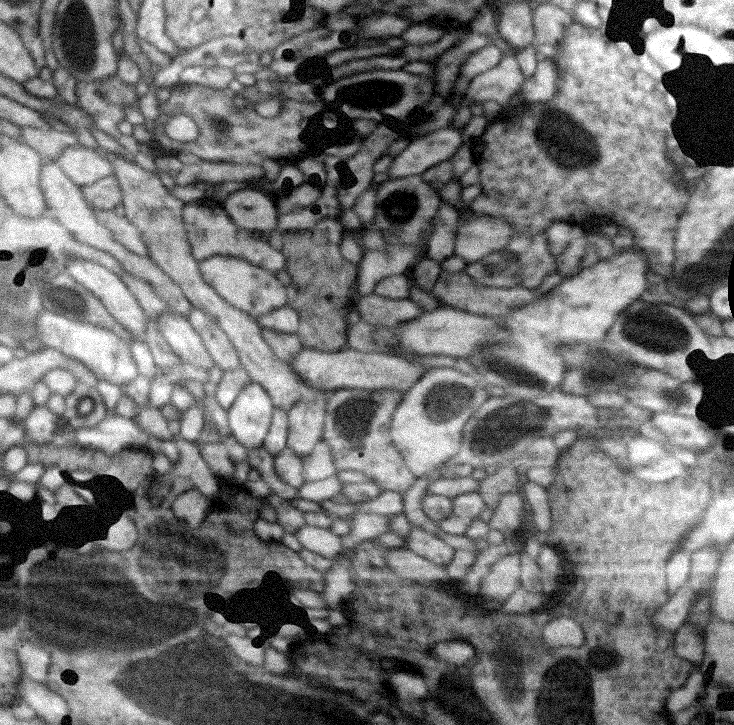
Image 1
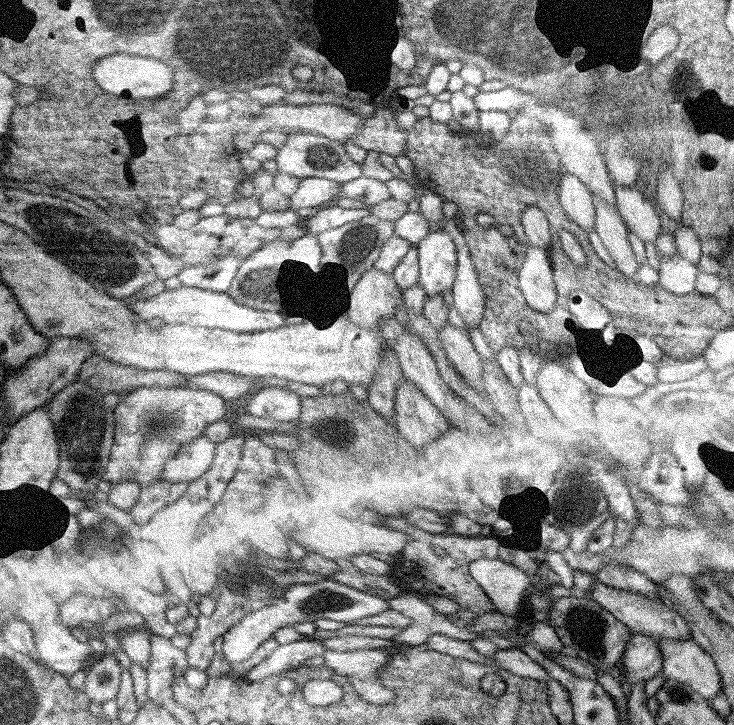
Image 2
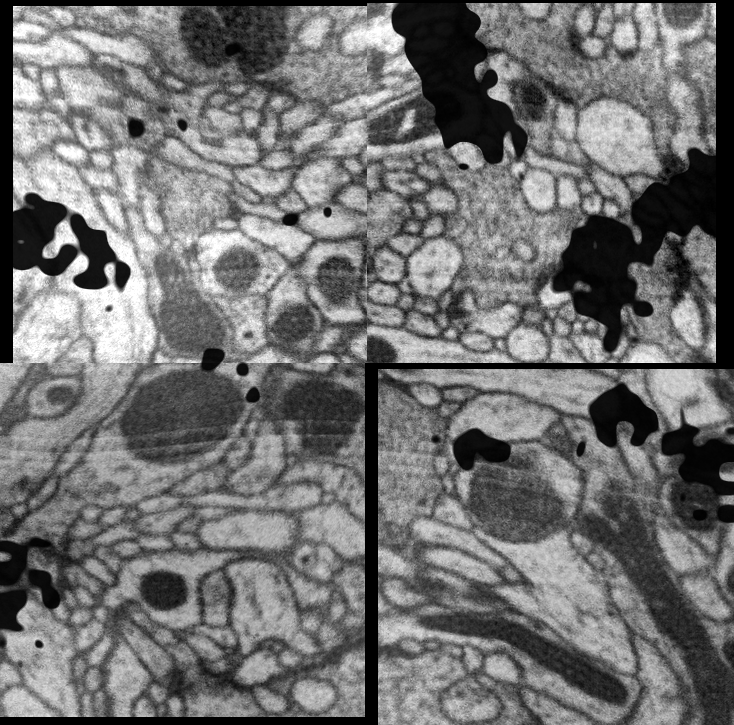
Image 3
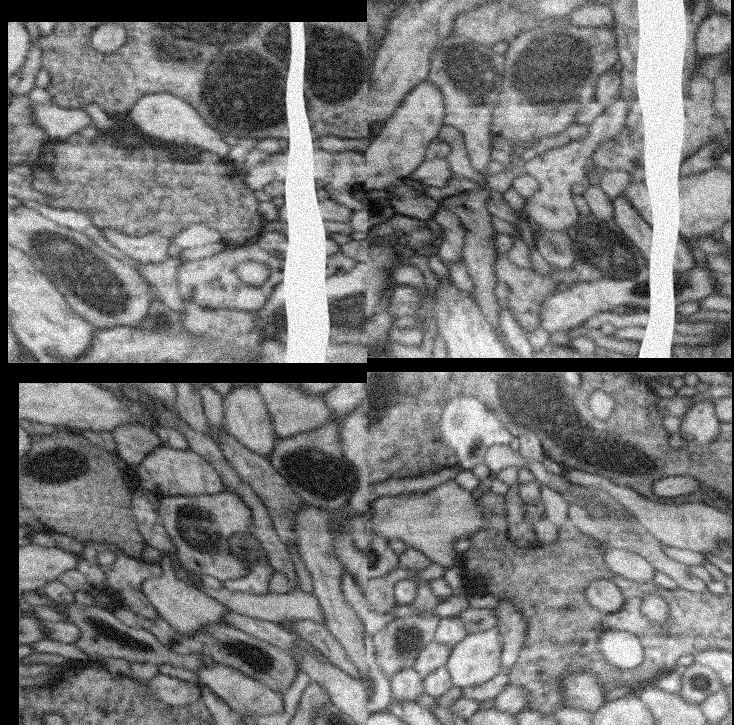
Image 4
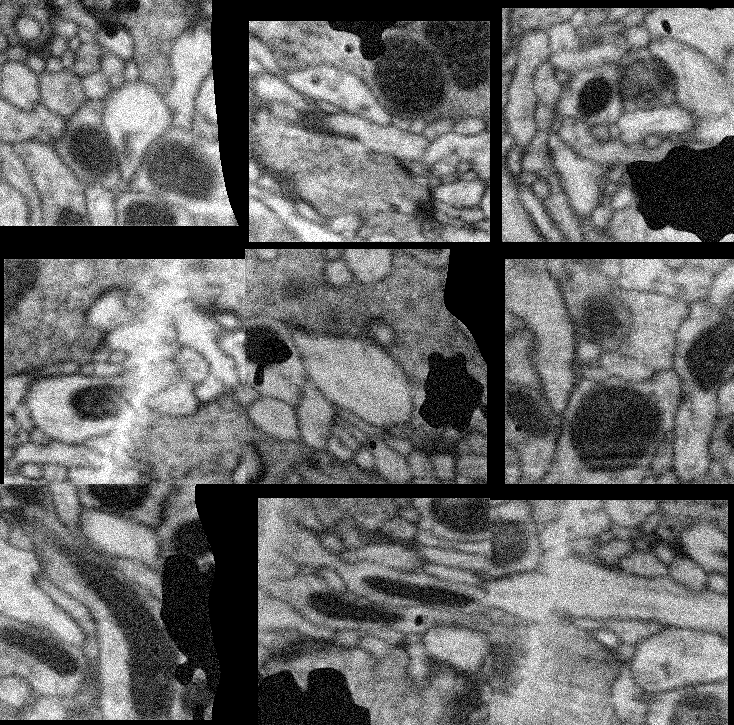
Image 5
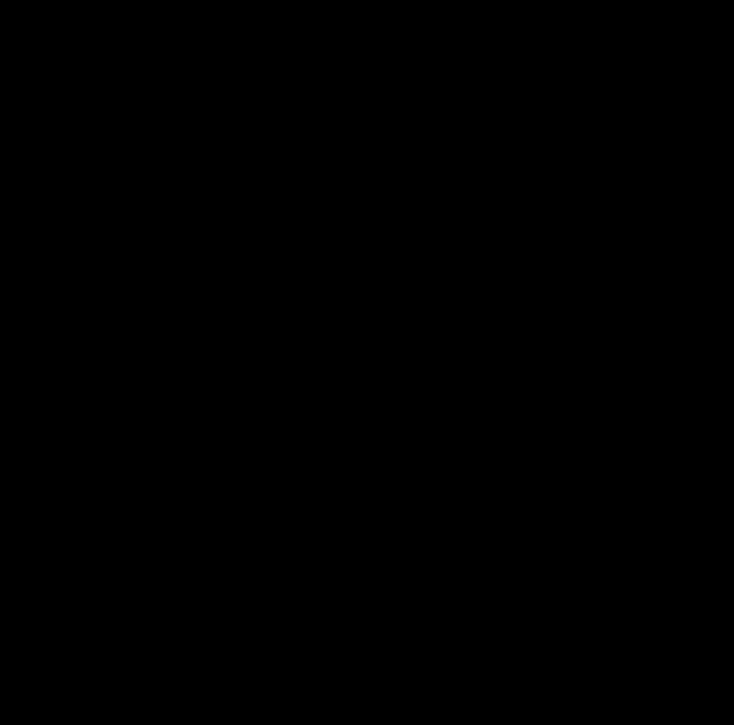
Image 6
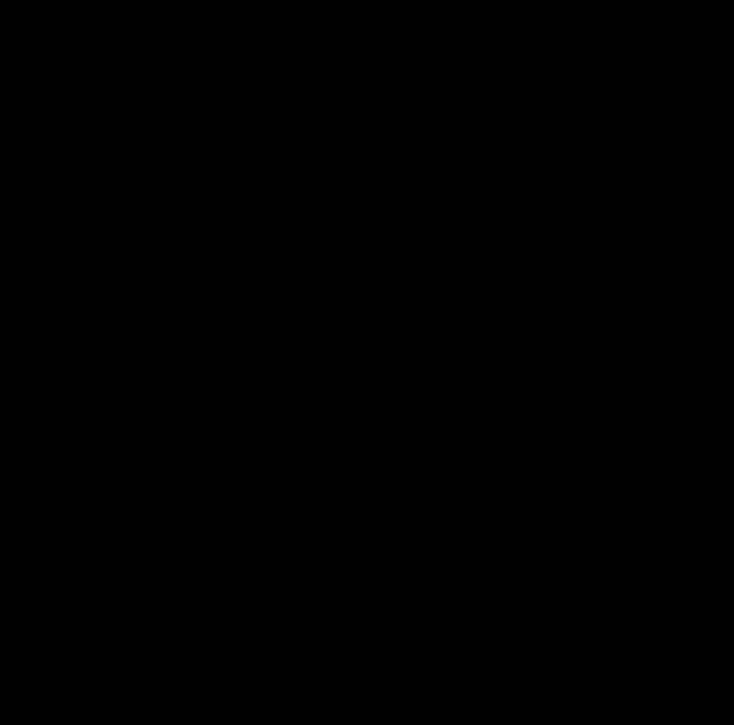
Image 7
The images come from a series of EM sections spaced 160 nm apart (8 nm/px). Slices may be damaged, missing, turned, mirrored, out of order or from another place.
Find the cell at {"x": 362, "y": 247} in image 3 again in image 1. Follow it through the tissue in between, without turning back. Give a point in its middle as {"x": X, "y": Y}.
{"x": 425, "y": 430}

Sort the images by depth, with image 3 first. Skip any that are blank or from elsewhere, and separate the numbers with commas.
3, 5, 4, 2, 1

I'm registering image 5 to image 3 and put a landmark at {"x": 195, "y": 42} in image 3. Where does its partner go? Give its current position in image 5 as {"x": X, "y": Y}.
{"x": 395, "y": 76}

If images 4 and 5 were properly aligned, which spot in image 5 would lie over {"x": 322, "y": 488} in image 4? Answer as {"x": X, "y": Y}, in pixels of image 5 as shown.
{"x": 94, "y": 175}

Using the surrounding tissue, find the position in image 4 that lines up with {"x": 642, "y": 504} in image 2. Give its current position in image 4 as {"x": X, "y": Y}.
{"x": 316, "y": 564}

